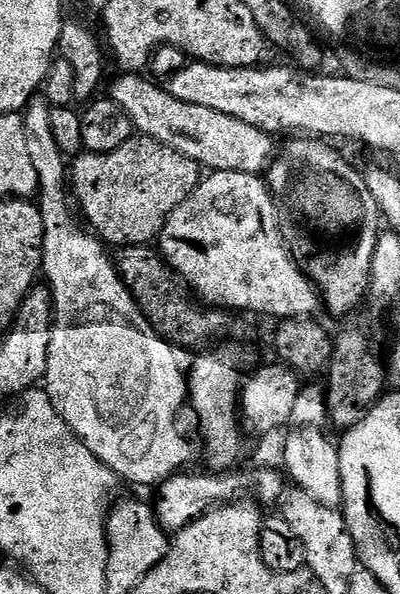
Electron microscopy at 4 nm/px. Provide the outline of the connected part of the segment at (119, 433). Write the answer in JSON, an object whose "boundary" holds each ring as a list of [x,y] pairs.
{"boundary":[[[44,96],[33,98],[23,111],[26,144],[30,147],[30,160],[34,160],[40,181],[38,205],[44,221],[42,274],[45,279],[48,277],[47,285],[54,299],[46,389],[64,423],[102,464],[116,473],[117,478],[136,486],[156,488],[181,473],[196,454],[196,442],[192,439],[194,422],[186,409],[190,402],[190,354],[173,346],[156,331],[124,283],[113,255],[111,258],[107,254],[105,243],[82,225],[81,215],[70,197],[70,166],[54,138],[52,111],[53,107]]]}

